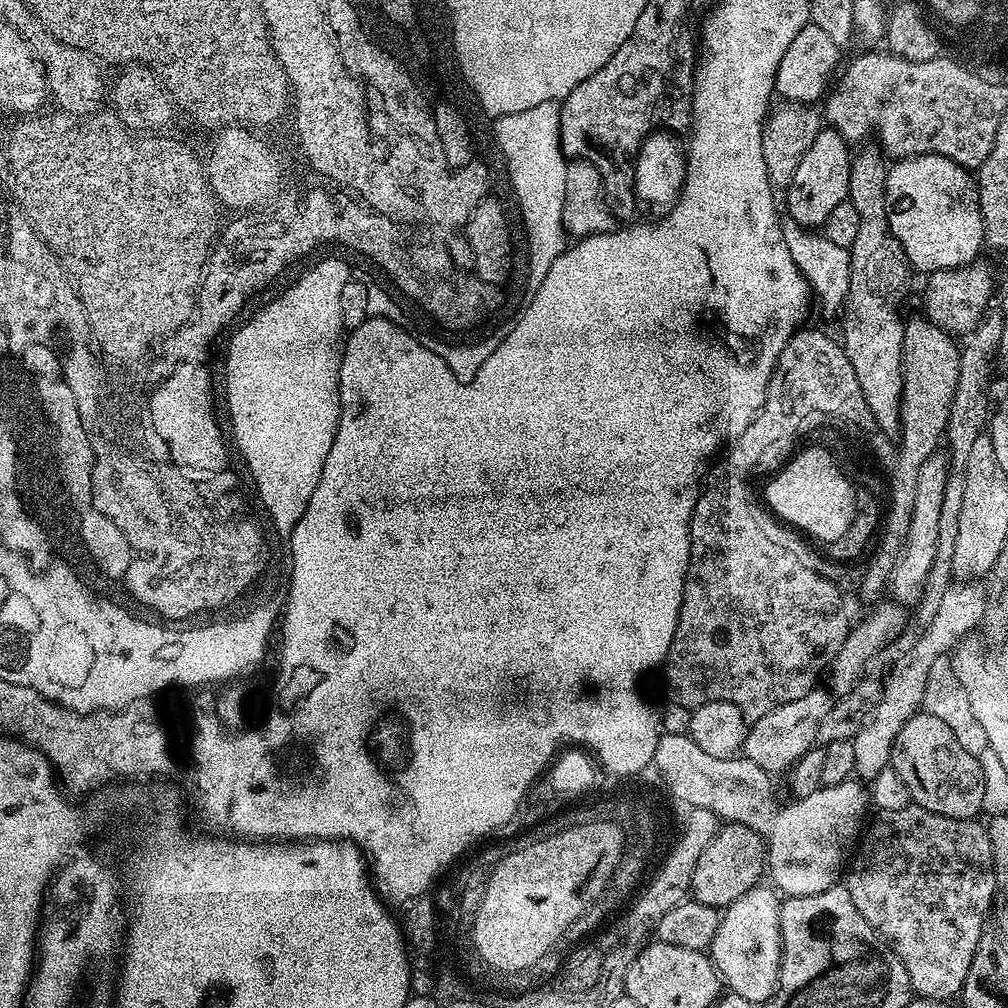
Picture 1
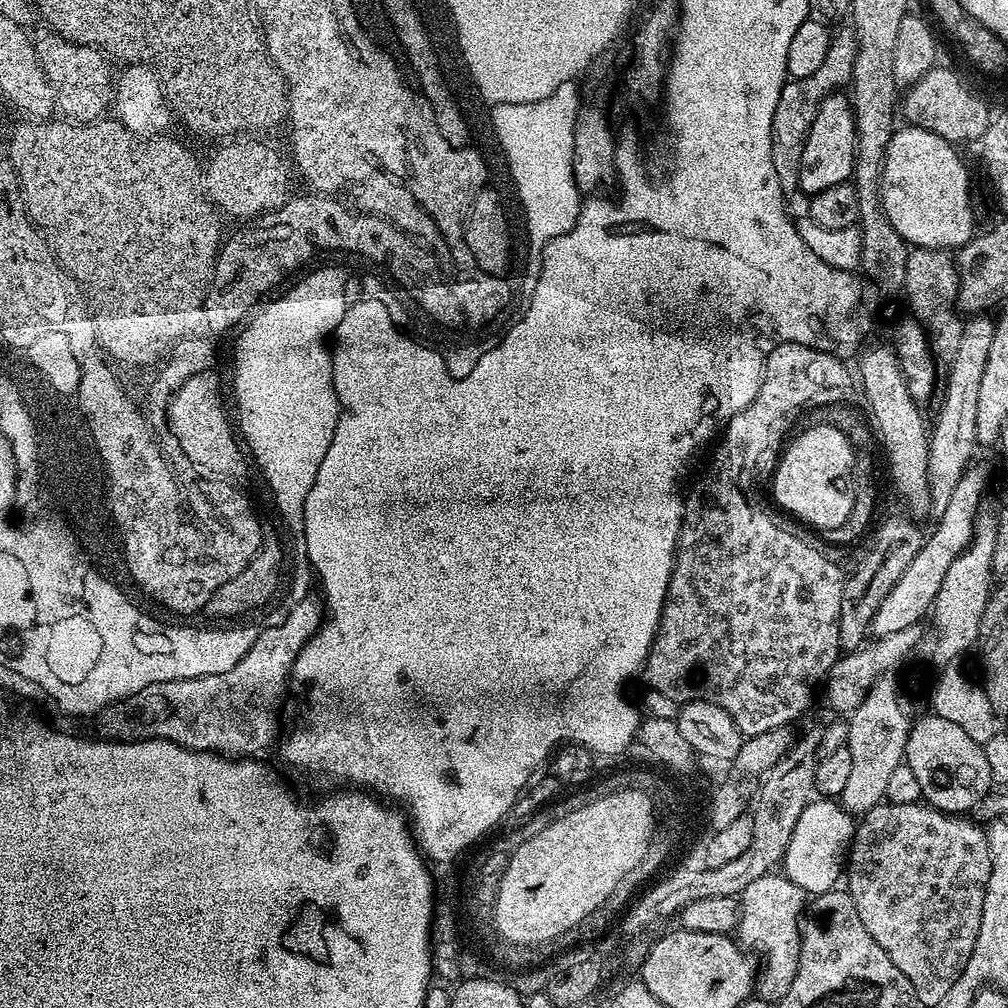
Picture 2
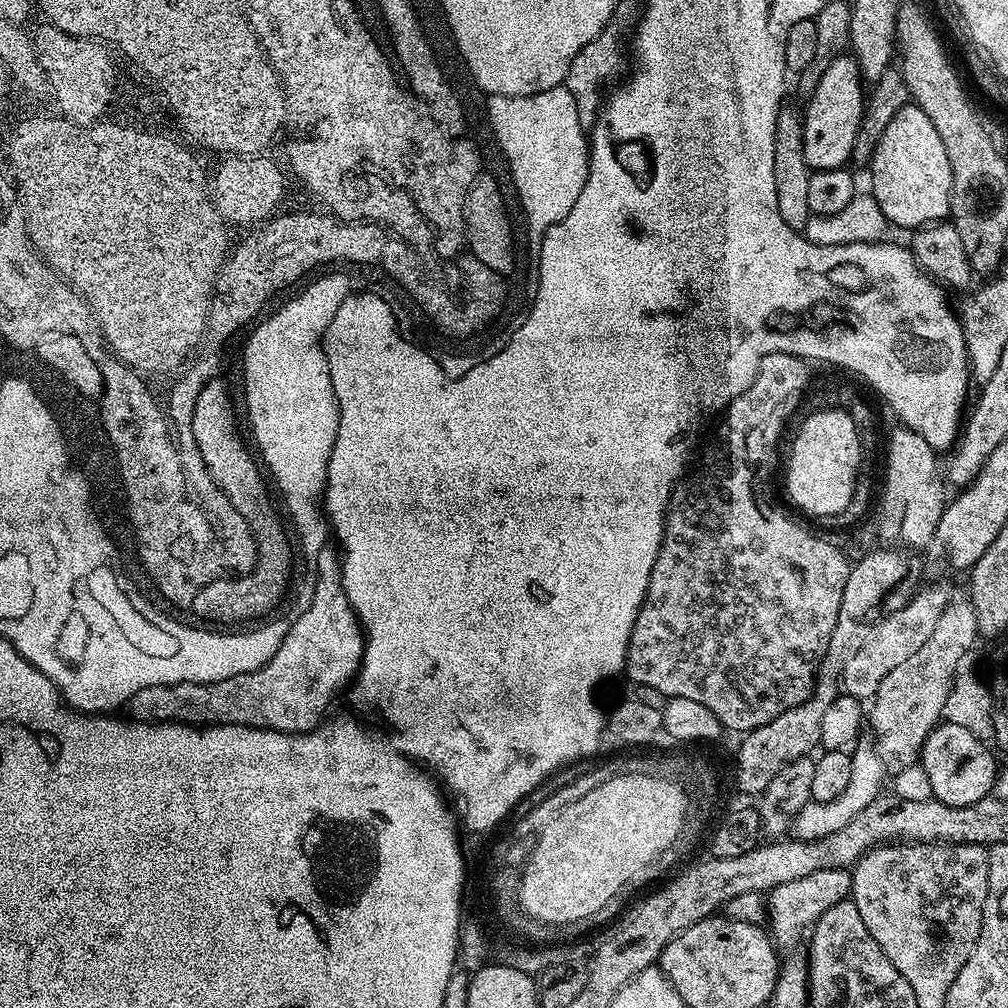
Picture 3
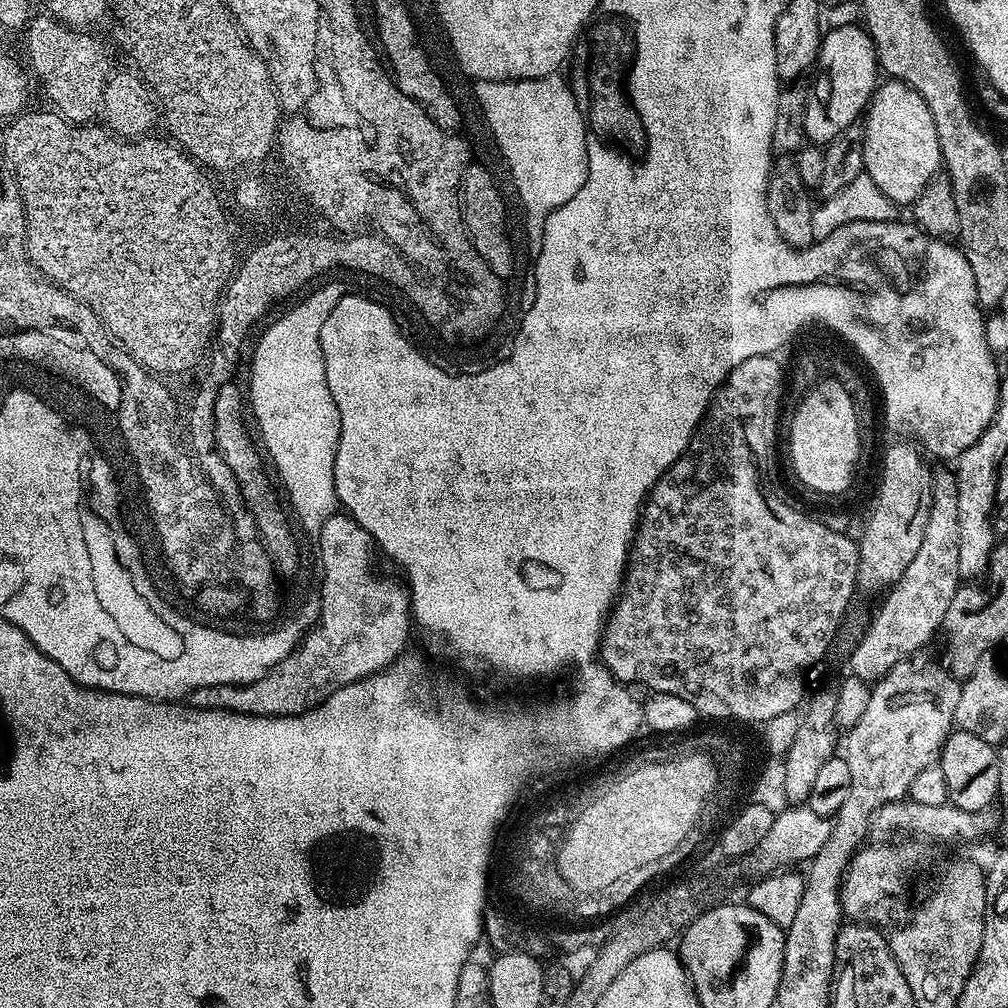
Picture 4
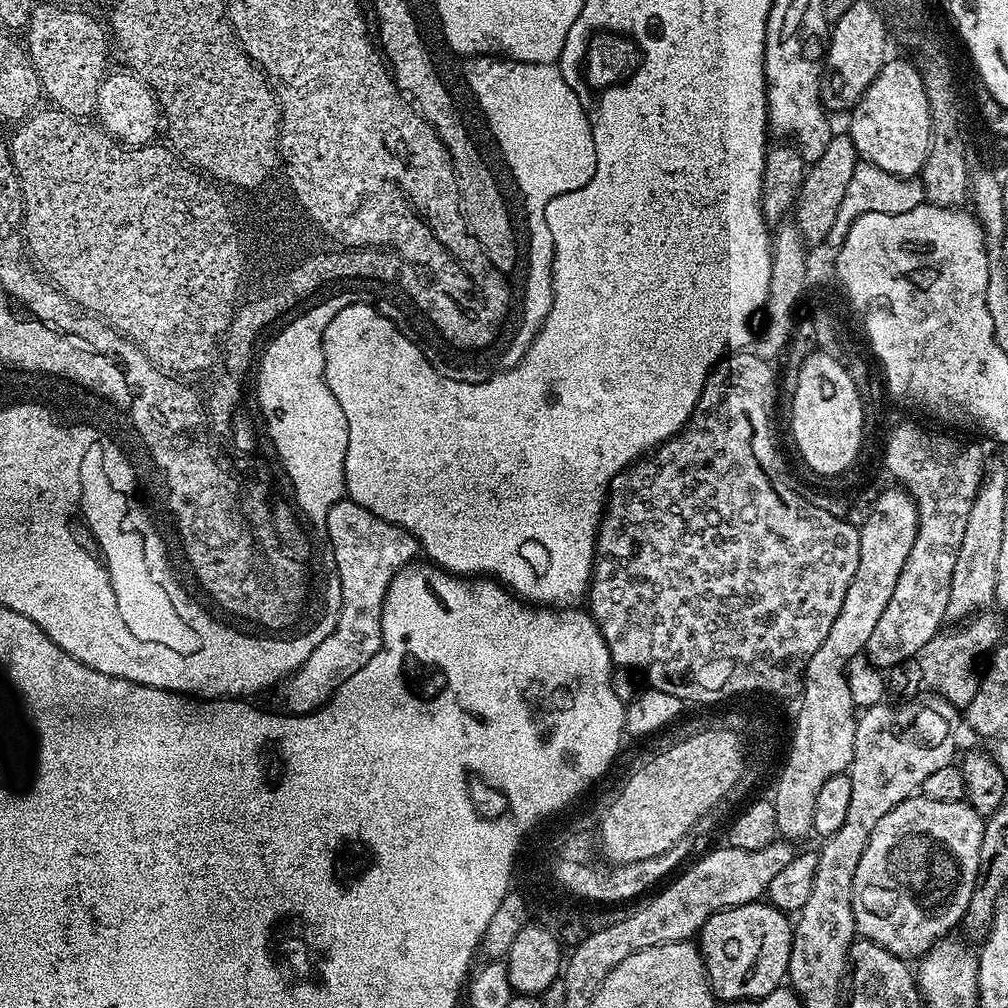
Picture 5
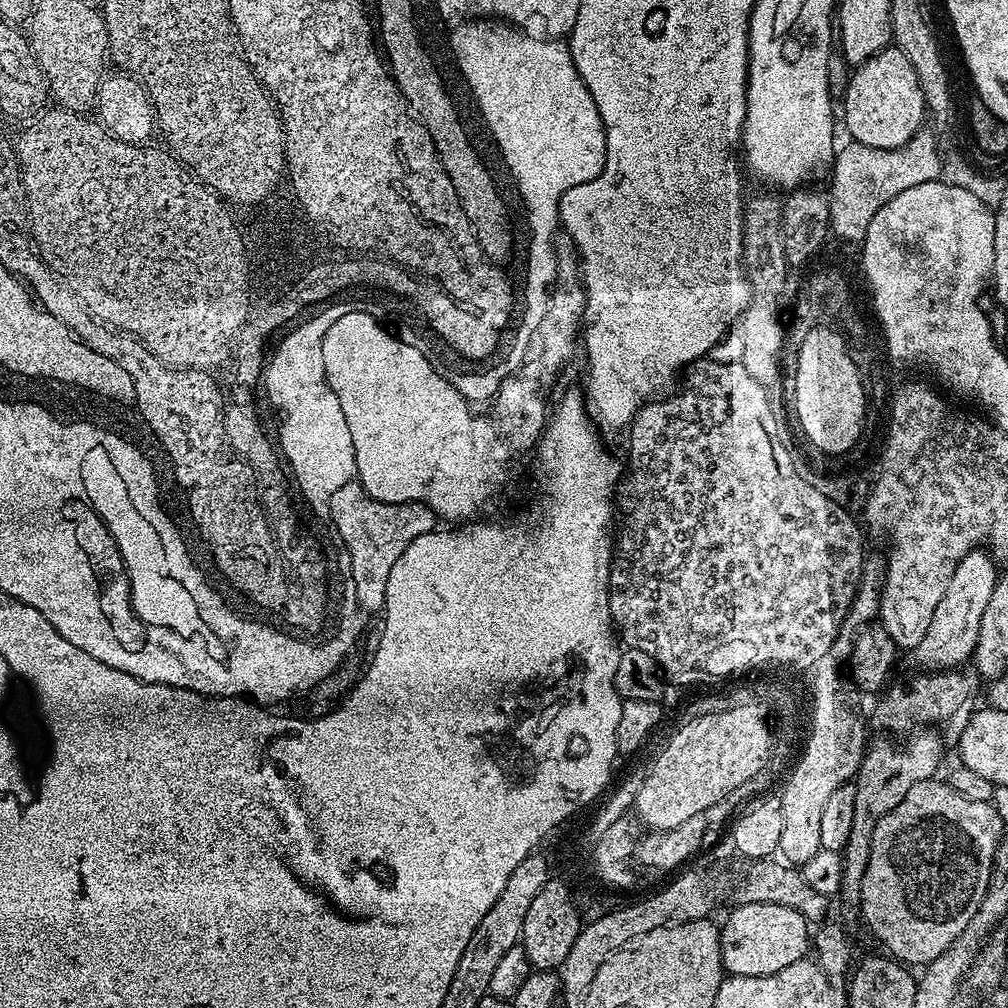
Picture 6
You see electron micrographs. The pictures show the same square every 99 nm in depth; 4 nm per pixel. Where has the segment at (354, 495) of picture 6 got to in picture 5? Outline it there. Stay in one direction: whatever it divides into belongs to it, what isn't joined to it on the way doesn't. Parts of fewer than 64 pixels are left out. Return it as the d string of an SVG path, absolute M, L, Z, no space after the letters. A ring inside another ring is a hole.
M347 498L330 506L326 526L329 528L329 542L332 543L334 562L337 563L337 574L341 580L341 614L333 633L320 646L315 647L314 652L306 658L306 662L279 685L280 700L288 707L285 709L292 714L312 712L325 704L338 690L338 686L346 682L346 678L358 674L358 670L362 670L362 666L366 666L366 662L370 662L370 658L378 654L382 646L382 610L386 590L400 570L413 563L418 556L416 537L411 536L399 524L379 520L374 514L370 514L370 510L358 506L358 502Z

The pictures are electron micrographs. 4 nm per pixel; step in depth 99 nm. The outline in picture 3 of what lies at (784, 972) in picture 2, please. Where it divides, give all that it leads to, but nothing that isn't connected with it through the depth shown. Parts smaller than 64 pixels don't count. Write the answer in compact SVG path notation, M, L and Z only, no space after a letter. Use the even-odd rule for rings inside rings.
M823 868L814 874L806 874L806 878L798 878L798 882L782 882L782 886L767 893L767 923L772 924L770 935L777 945L784 950L792 950L800 938L800 932L811 929L813 923L830 906L849 899L852 891L852 874L846 868Z

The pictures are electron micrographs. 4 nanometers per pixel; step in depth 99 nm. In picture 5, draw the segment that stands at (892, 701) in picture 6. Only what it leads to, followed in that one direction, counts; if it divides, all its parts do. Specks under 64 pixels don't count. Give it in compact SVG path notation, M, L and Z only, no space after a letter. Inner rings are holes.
M981 610L949 627L952 628L949 632L937 632L934 638L930 638L930 642L926 642L926 646L922 646L922 650L918 650L918 654L910 654L906 662L890 669L887 676L893 690L908 692L904 694L935 694L946 698L958 710L967 709L970 698L978 694L981 677L978 669L982 661L1002 640L1000 620L995 614L992 610Z

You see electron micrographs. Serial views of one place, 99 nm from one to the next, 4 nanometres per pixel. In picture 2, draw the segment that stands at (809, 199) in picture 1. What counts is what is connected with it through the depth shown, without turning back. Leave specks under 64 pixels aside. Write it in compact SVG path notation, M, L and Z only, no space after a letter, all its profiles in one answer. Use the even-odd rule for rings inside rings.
M843 91L833 92L818 106L818 114L810 126L810 134L806 134L806 146L802 150L802 166L800 167L800 186L801 193L808 192L809 197L828 192L834 186L846 184L851 181L852 167L856 157L856 116L852 112L851 99Z

